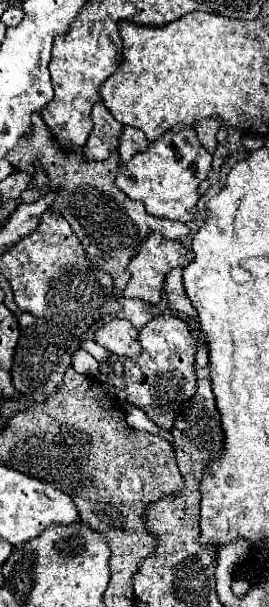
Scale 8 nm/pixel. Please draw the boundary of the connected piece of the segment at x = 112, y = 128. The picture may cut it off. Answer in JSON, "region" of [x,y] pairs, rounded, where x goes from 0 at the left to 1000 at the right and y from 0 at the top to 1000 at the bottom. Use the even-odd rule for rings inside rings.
{"region":[[[353,170],[346,176],[346,216],[316,239],[316,262],[323,265],[383,265],[405,259],[413,245],[442,242],[442,226],[457,219],[457,203],[428,199],[405,180],[383,170]]]}

